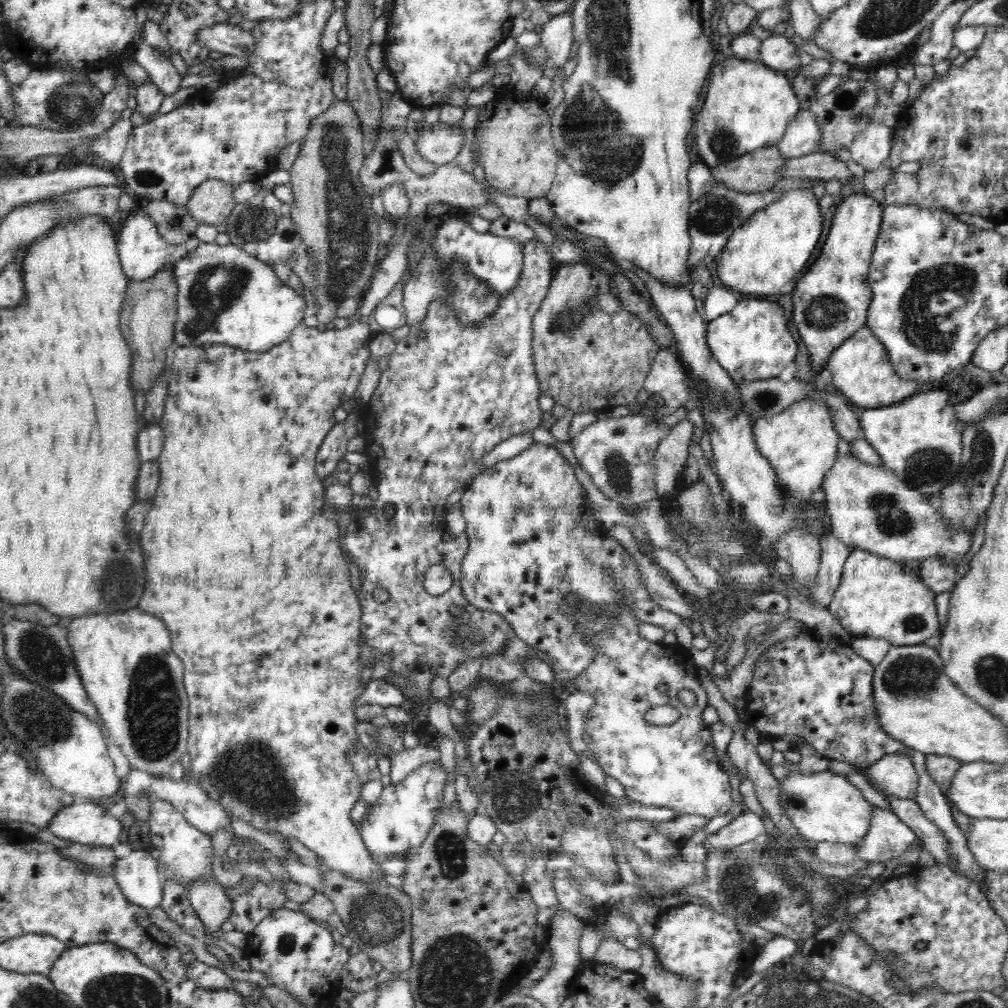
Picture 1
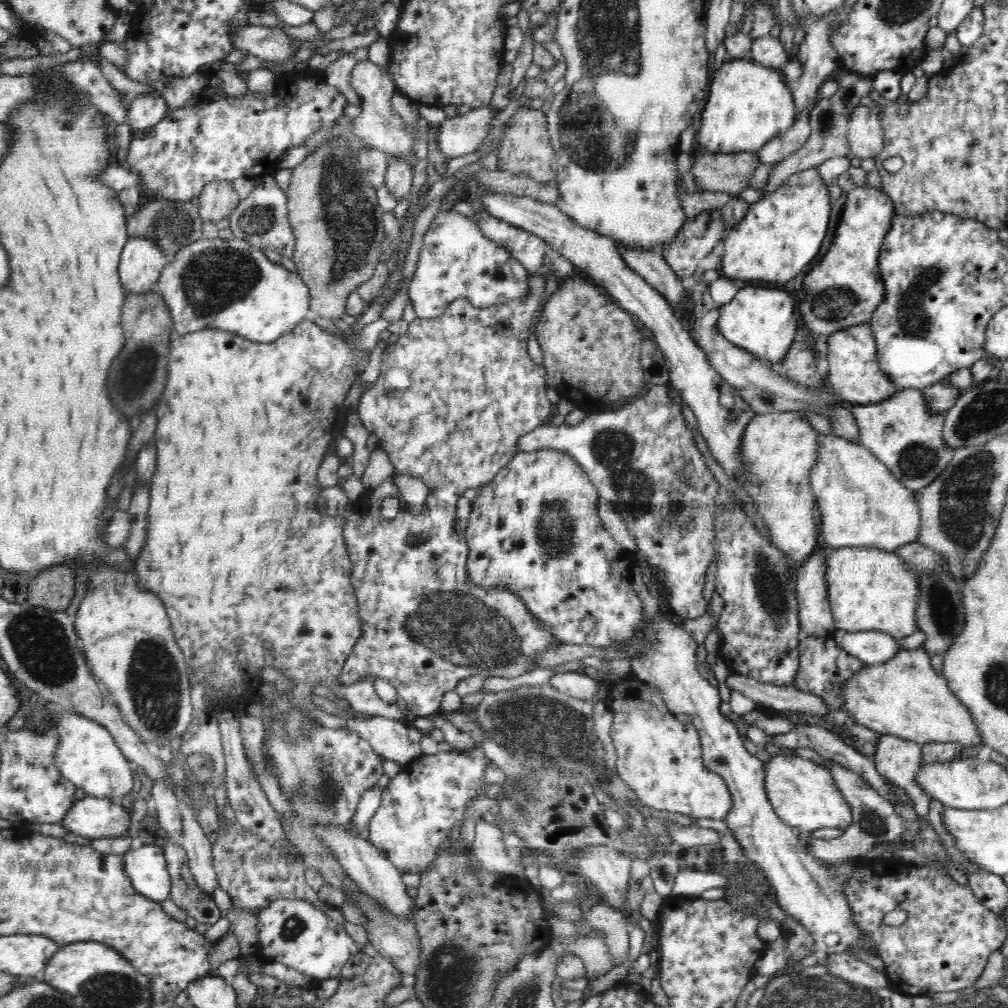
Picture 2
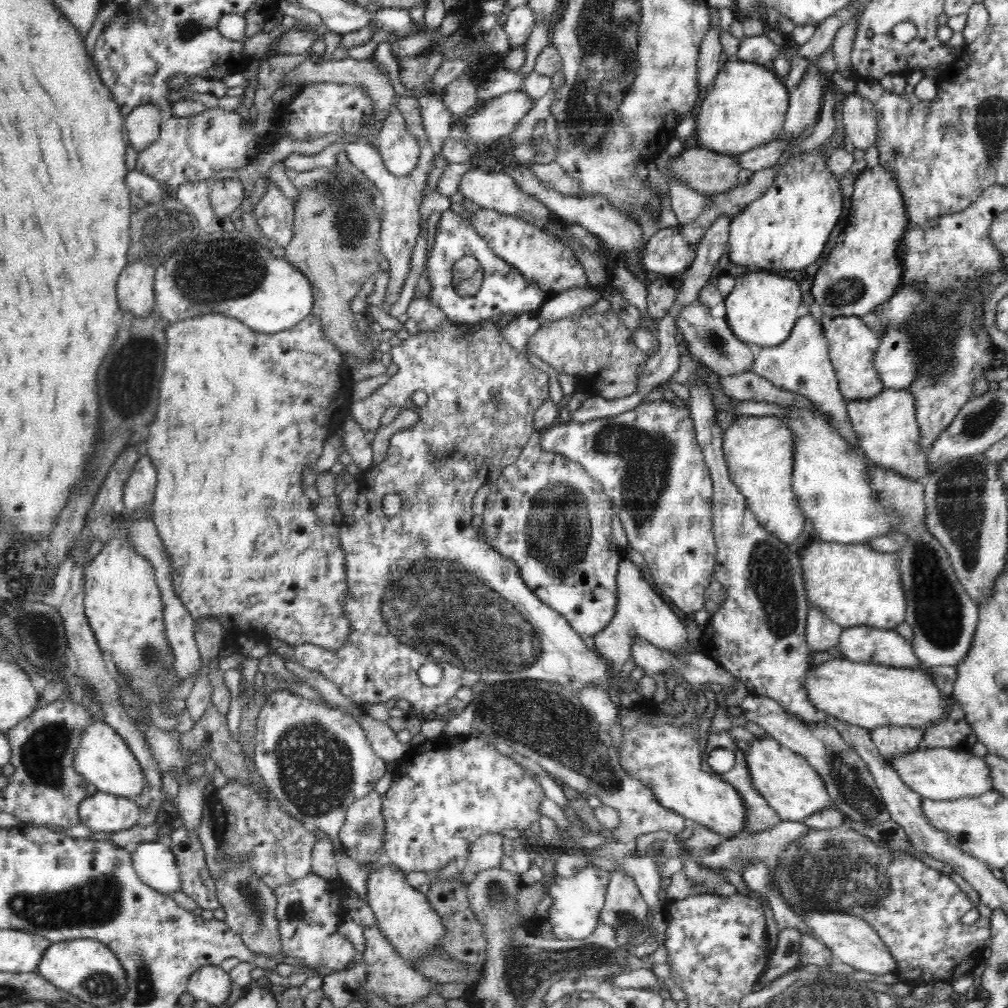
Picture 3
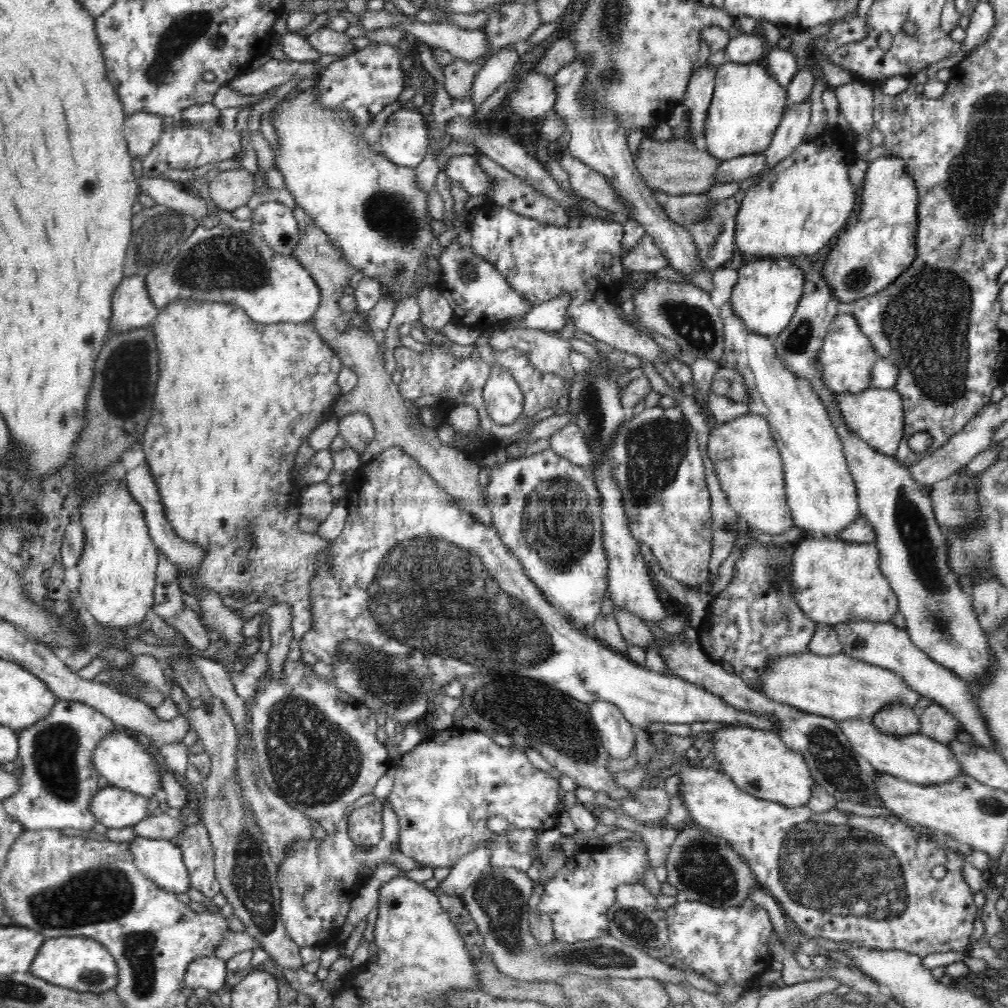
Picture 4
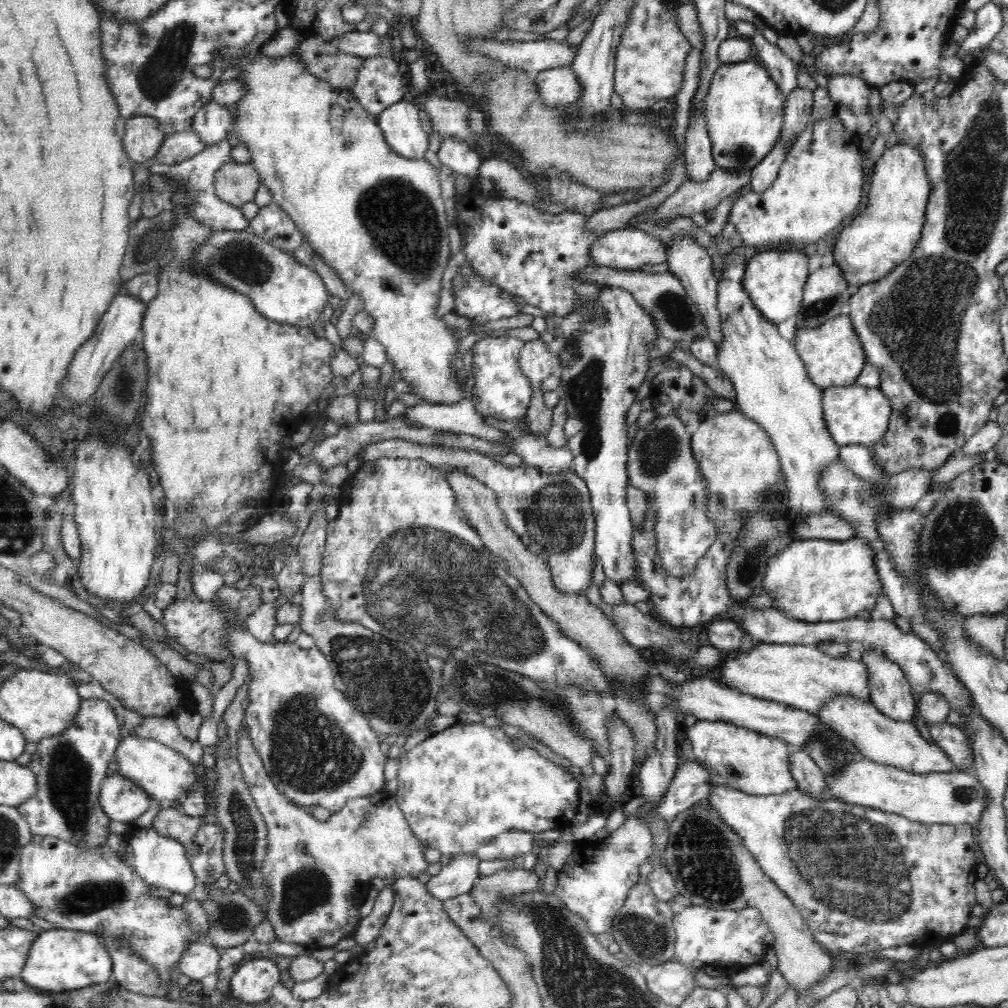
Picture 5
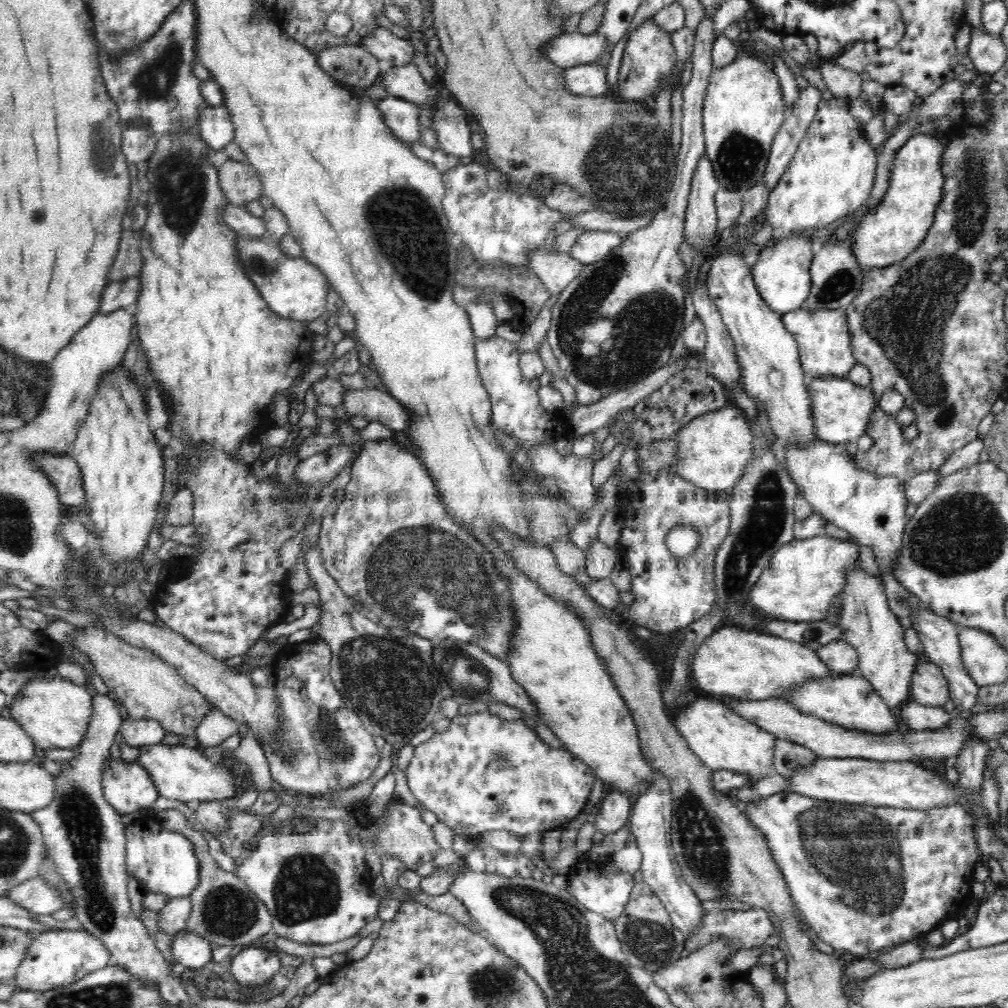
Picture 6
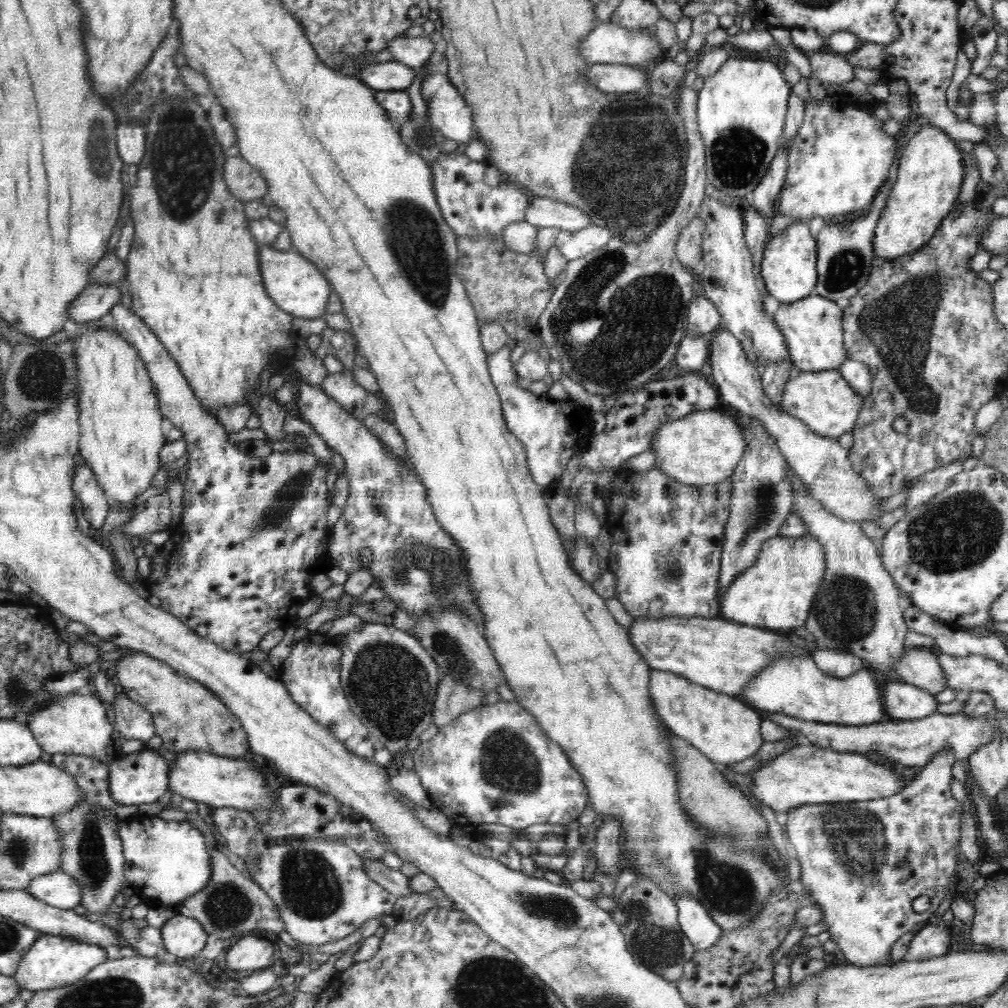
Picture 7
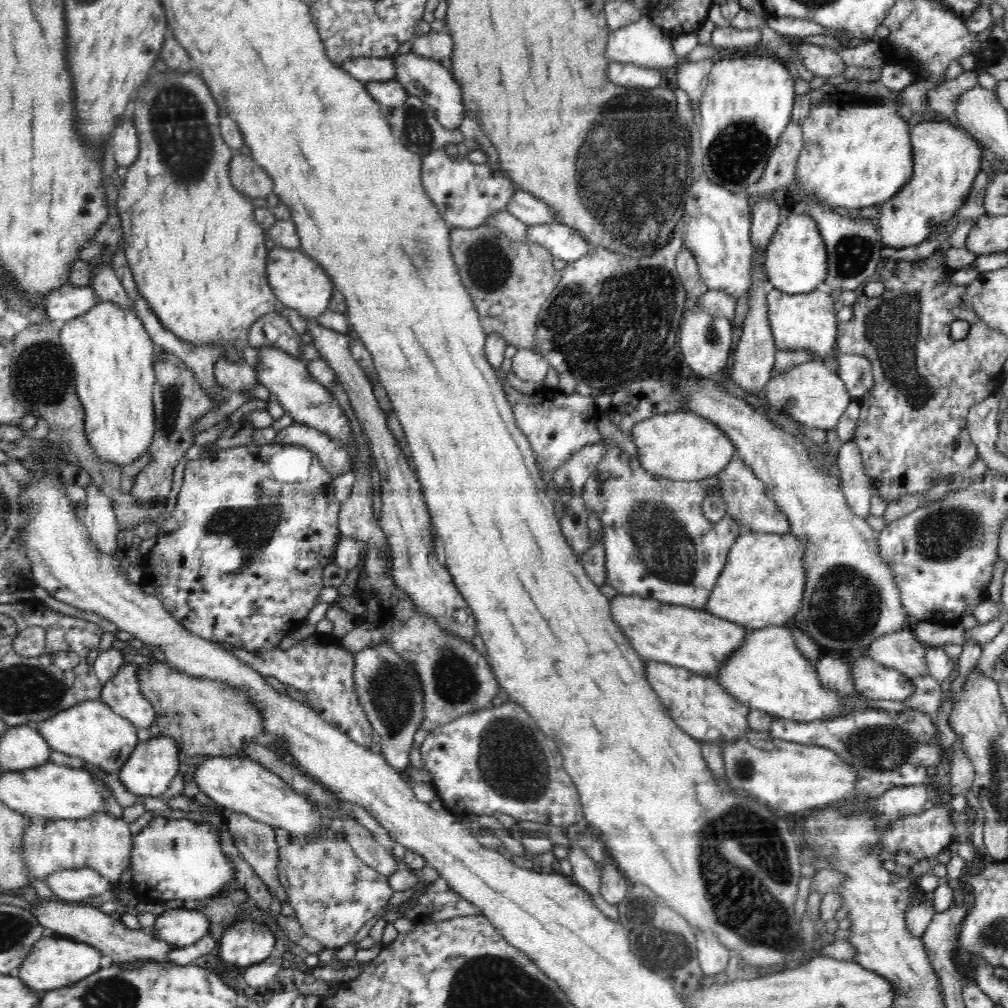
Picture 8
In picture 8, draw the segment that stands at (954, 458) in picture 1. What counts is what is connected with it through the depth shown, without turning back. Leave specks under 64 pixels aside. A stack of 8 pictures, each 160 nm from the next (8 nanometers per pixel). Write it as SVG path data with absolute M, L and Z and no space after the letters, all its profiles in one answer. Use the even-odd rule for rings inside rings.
M812 361L804 362L788 373L773 370L765 386L765 400L770 401L778 413L792 417L809 429L836 430L838 420L842 418L852 398L834 368L835 364L831 366L824 361Z

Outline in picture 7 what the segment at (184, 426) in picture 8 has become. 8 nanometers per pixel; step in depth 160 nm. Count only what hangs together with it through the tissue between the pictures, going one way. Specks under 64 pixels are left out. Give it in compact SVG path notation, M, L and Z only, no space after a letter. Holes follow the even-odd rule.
M165 493L150 497L145 502L144 510L124 523L119 532L128 534L130 537L142 536L153 532L162 532L164 529L172 531L175 525L177 524L172 522L170 497Z

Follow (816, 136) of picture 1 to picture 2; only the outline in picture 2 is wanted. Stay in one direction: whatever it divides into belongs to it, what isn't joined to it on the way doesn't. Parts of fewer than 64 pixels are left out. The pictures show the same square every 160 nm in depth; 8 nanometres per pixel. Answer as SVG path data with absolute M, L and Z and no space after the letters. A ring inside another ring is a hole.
M807 112L798 114L792 126L779 137L768 141L762 148L755 152L760 159L760 164L778 163L787 156L800 150L810 133L809 115Z

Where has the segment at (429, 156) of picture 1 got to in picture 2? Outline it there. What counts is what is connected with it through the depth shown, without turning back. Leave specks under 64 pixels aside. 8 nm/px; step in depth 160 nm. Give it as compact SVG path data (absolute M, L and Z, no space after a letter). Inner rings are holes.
M492 105L472 108L467 113L444 119L436 128L439 151L446 158L458 158L478 150L490 128L490 122L499 113Z

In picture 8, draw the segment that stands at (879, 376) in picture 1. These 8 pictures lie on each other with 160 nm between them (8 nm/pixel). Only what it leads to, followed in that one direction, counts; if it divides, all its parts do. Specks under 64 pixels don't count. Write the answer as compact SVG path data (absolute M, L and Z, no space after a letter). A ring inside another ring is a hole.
M770 287L768 315L770 327L778 350L807 350L813 352L816 361L830 359L837 346L838 309L831 294L819 287L810 293L784 294Z

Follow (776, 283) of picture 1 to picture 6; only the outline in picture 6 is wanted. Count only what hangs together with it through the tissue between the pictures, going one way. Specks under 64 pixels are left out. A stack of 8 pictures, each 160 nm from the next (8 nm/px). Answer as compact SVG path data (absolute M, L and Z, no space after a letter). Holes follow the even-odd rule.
M831 98L821 100L814 120L808 126L806 136L800 140L798 150L794 153L788 168L780 180L771 188L766 208L756 221L756 228L770 224L774 229L782 228L784 232L810 233L818 228L832 224L842 216L852 213L862 204L869 203L875 181L878 153L876 147L868 143L864 128L849 111L851 101Z

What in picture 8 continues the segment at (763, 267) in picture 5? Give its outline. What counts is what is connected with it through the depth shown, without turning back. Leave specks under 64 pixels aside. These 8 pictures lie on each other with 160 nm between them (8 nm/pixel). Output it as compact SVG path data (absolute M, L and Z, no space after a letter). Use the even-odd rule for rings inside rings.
M786 210L764 255L769 286L780 290L780 293L794 295L813 292L824 284L827 277L827 250L816 221L807 212L796 215Z

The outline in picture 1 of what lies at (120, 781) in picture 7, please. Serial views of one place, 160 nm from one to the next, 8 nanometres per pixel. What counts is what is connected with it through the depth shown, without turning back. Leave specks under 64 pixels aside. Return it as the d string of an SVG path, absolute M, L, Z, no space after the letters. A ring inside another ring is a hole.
M96 802L63 807L47 826L60 839L92 847L111 848L122 834L122 823Z

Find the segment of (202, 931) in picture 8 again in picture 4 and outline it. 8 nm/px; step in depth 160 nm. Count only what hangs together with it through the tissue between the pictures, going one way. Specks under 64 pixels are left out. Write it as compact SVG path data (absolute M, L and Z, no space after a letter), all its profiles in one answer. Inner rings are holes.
M216 955L196 958L186 970L185 986L216 992L226 984L226 971L226 961Z

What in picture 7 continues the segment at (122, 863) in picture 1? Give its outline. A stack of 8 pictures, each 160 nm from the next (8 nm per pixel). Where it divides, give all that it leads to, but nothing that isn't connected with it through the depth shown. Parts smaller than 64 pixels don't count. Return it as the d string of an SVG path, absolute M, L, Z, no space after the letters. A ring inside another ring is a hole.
M149 816L140 822L123 822L119 827L124 850L124 876L136 896L150 907L174 906L200 892L210 880L210 855L205 837L189 822L166 822Z

